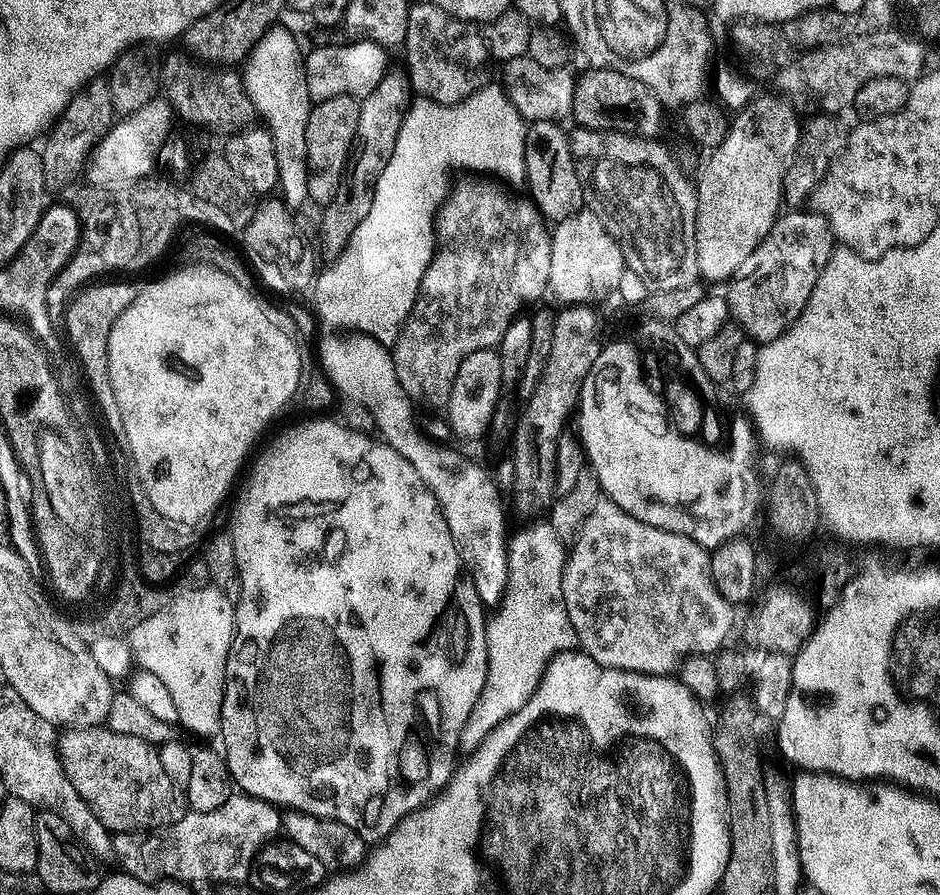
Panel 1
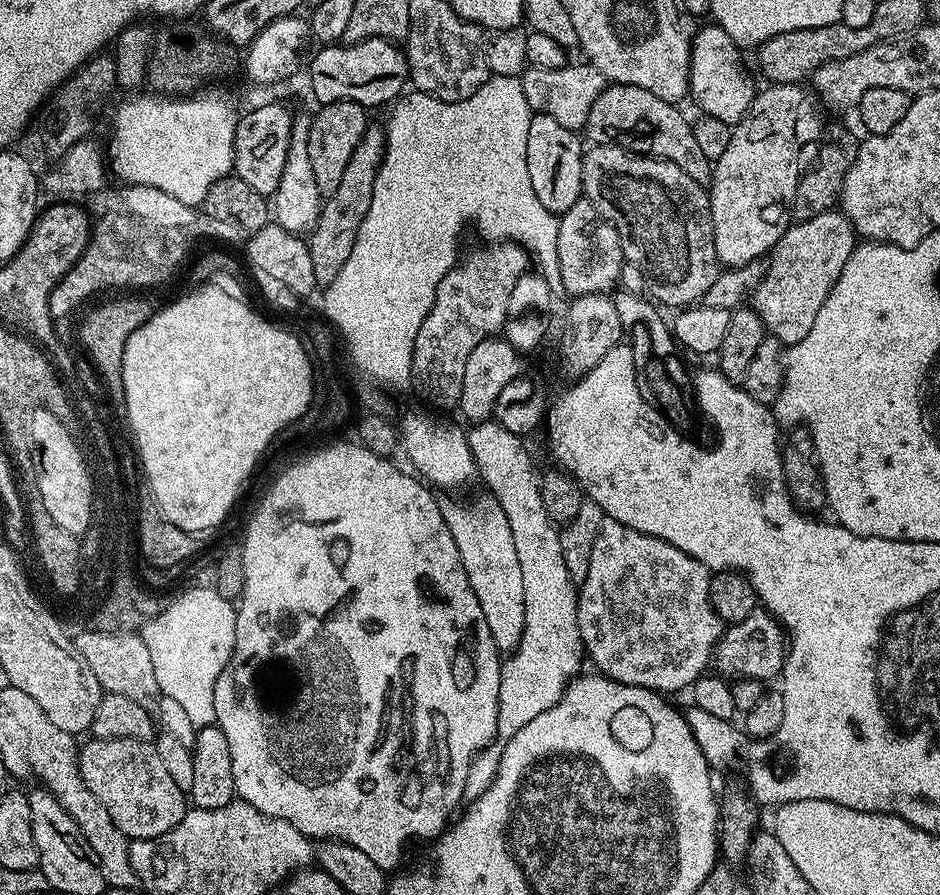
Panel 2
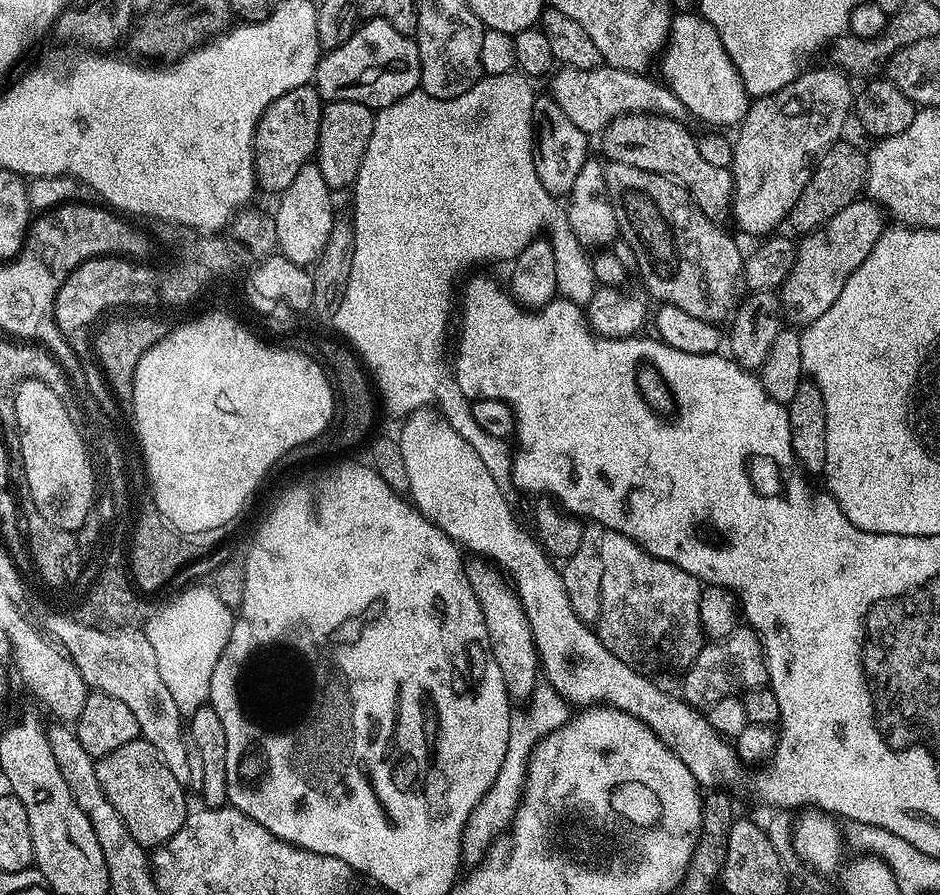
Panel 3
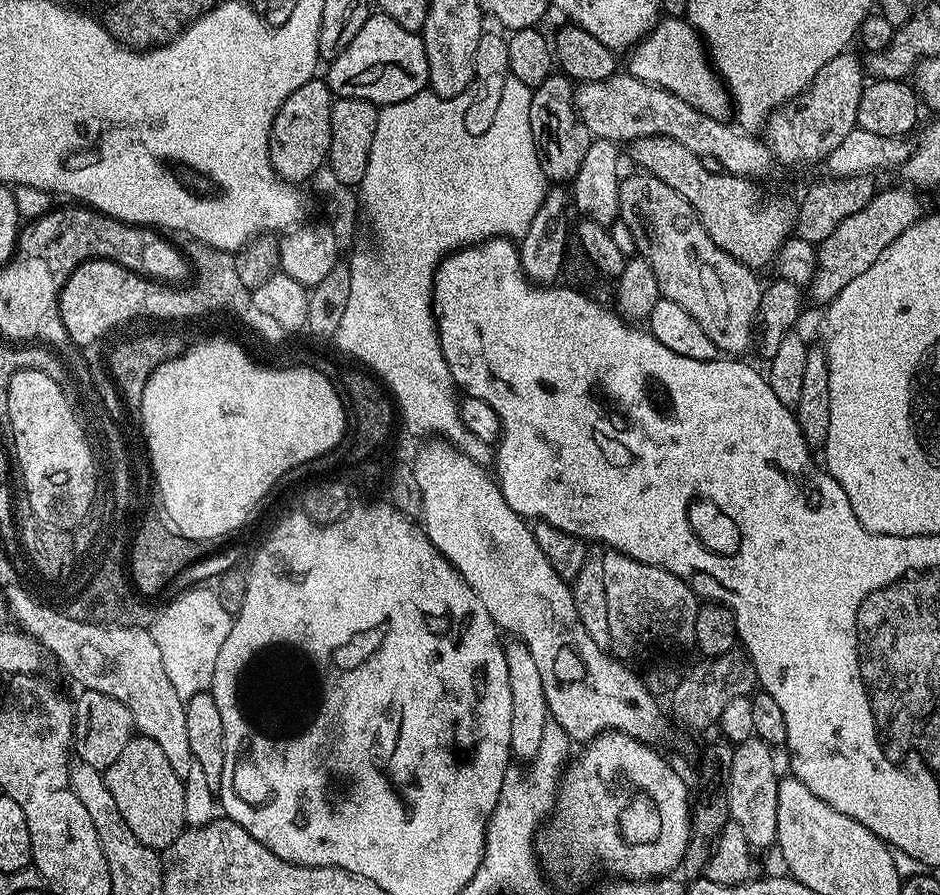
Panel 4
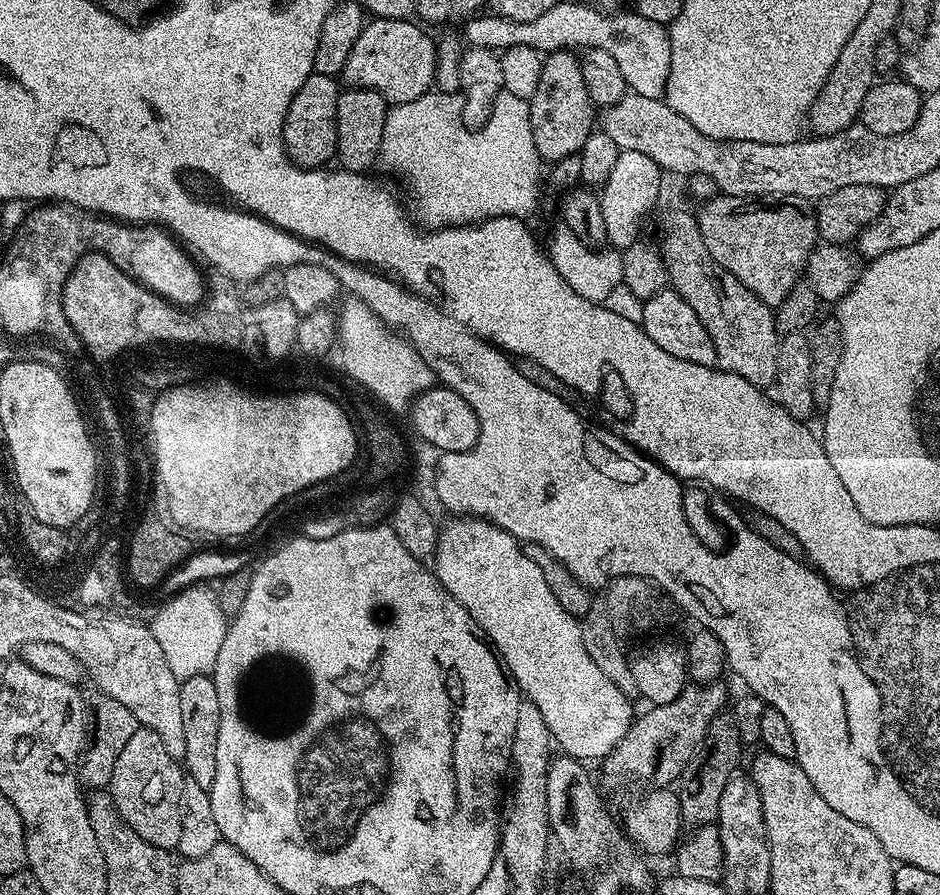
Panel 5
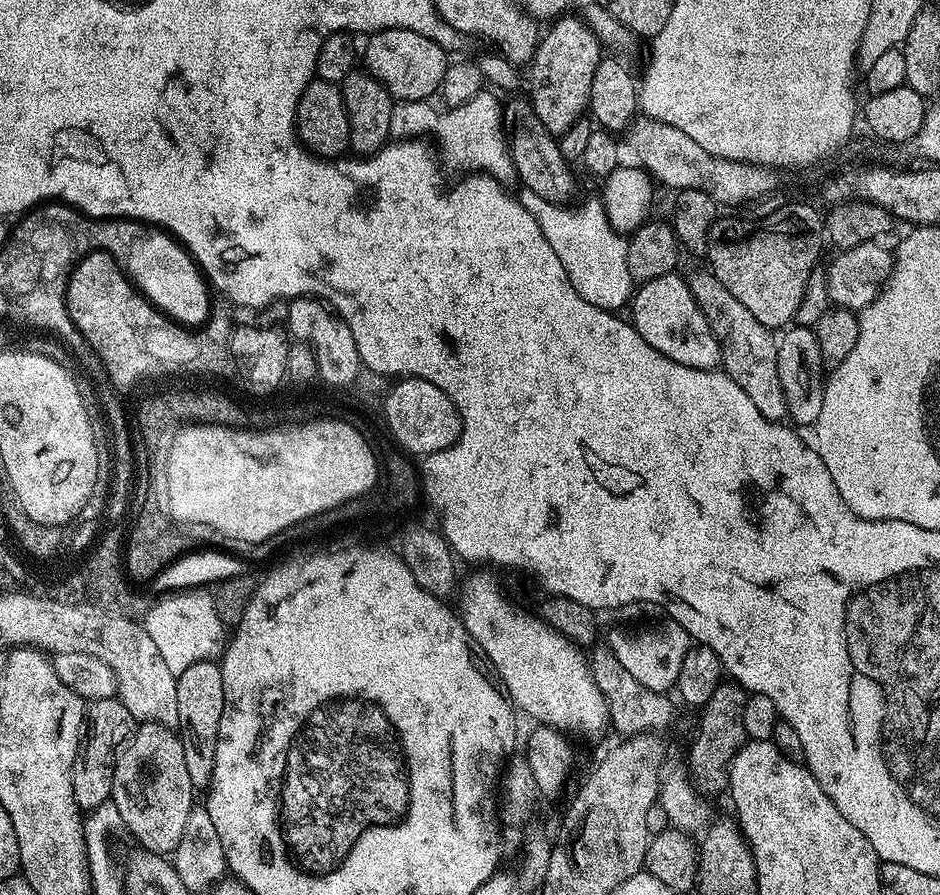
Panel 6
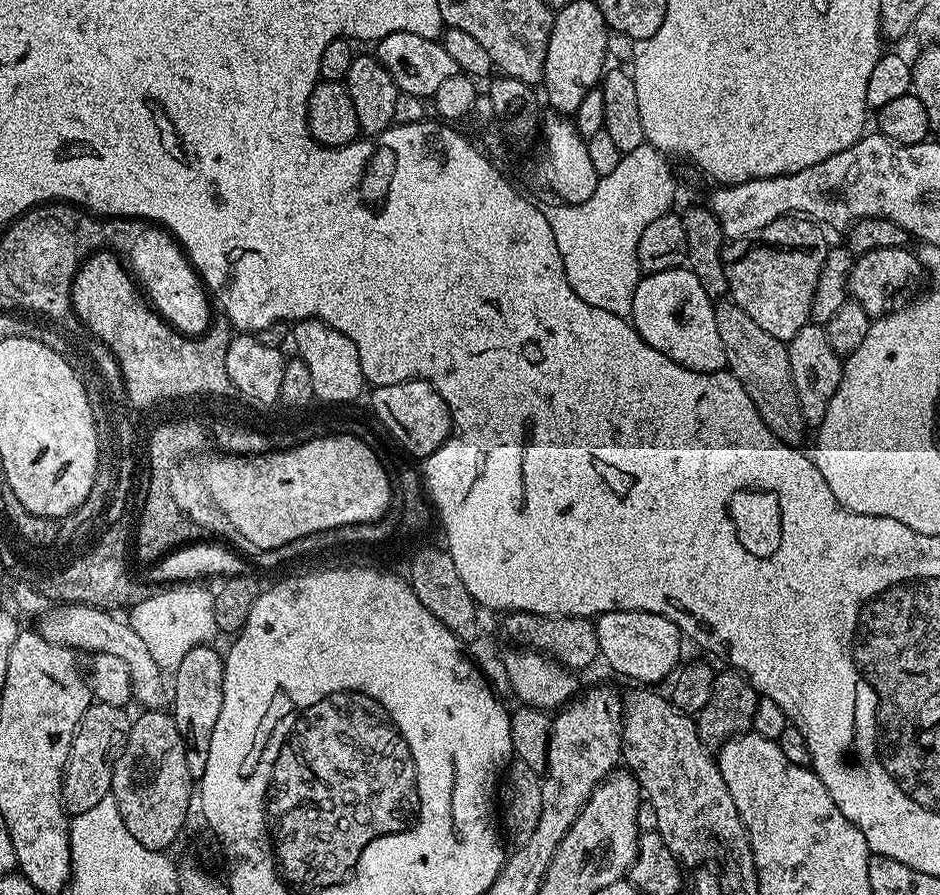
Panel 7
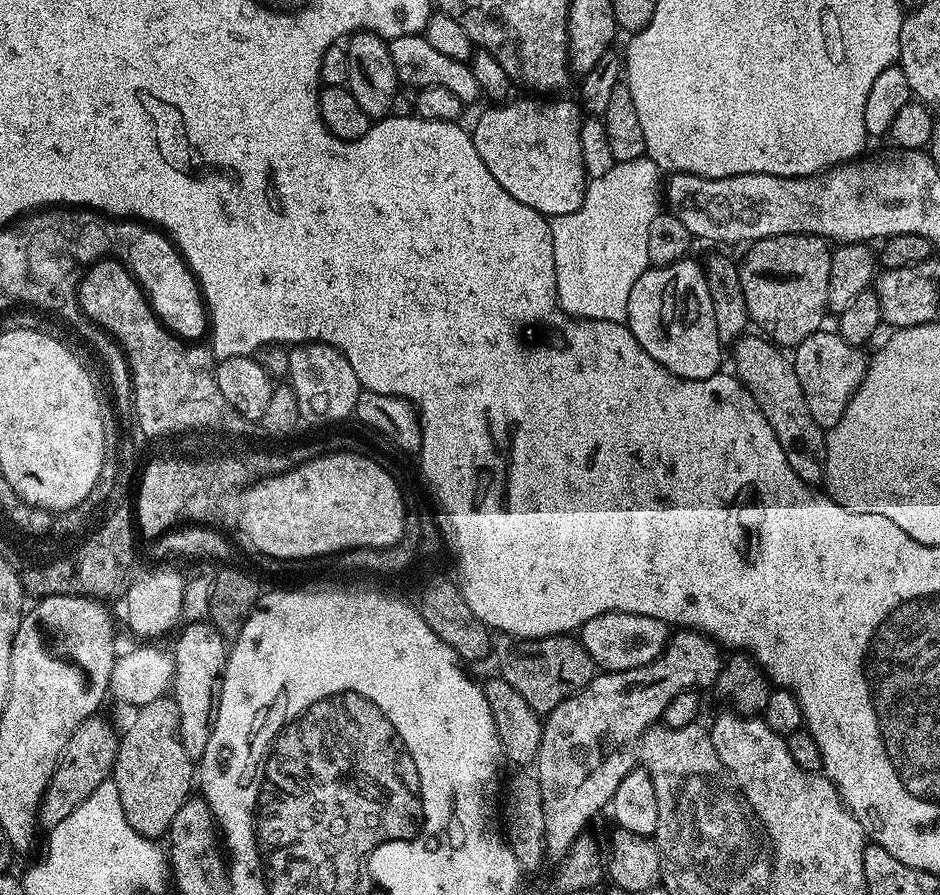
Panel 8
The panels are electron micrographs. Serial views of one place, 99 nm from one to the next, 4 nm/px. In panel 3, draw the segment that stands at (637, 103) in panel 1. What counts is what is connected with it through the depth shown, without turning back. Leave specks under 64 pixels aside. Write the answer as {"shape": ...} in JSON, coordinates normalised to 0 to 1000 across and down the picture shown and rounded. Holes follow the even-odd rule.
{"shape":[[[667,125],[648,135],[637,149],[636,156],[650,182],[679,185],[679,190],[711,197],[732,211],[747,239],[766,244],[769,237],[771,240],[776,236],[779,225],[779,193],[774,188],[751,181],[744,172],[741,153],[735,152],[723,137],[722,133],[702,130],[698,125]]]}

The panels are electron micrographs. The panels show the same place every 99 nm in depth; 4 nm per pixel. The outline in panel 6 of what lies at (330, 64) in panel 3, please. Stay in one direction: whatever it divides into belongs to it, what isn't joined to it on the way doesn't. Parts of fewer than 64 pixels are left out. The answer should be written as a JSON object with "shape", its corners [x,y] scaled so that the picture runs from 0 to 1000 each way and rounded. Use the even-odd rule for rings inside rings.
{"shape":[[[409,31],[395,37],[390,45],[391,50],[385,54],[386,75],[422,113],[455,112],[467,104],[479,67],[457,42],[431,31]]]}

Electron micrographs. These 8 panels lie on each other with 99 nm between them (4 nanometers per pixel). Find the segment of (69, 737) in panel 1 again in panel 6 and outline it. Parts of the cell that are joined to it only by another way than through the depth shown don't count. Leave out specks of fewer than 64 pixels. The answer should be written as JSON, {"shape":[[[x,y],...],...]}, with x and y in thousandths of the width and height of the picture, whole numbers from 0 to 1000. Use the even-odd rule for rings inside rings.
{"shape":[[[150,808],[141,818],[139,827],[132,832],[123,846],[121,874],[119,875],[119,892],[117,897],[126,901],[128,921],[136,924],[138,933],[145,937],[148,946],[156,952],[167,952],[178,958],[183,954],[193,940],[194,926],[206,899],[206,882],[202,874],[202,865],[198,860],[198,846],[194,844],[194,829],[190,821],[176,809]]]}

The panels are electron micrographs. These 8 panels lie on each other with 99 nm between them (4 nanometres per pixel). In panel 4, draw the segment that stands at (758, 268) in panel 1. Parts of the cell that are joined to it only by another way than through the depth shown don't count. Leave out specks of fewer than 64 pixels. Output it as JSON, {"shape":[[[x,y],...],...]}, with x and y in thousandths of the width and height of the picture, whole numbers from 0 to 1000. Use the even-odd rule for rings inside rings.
{"shape":[[[961,209],[933,213],[926,226],[921,226],[921,230],[913,235],[913,239],[904,239],[904,244],[900,244],[900,248],[896,248],[891,257],[883,261],[883,266],[870,274],[868,302],[862,325],[873,342],[884,340],[888,331],[896,328],[896,324],[900,324],[900,320],[904,320],[904,315],[913,311],[913,306],[918,306],[920,302],[926,302],[926,297],[930,297],[934,284],[938,284],[938,279],[943,279],[943,275],[951,270],[951,266],[964,261],[964,257],[968,257],[968,253],[980,245],[979,223],[974,220],[978,218],[969,209]]]}

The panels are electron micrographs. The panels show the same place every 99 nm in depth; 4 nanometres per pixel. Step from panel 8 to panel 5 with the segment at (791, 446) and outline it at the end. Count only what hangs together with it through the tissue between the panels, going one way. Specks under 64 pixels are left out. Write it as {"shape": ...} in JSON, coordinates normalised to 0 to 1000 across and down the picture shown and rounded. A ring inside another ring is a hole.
{"shape":[[[719,237],[706,250],[706,269],[701,269],[700,276],[711,298],[711,312],[716,326],[730,337],[734,337],[734,346],[747,355],[747,364],[751,364],[751,373],[762,388],[762,410],[770,416],[780,416],[794,427],[798,427],[806,435],[817,436],[824,430],[828,418],[828,391],[830,390],[830,375],[826,369],[826,355],[822,345],[812,340],[802,327],[794,324],[781,306],[777,306],[764,293],[760,293],[760,284],[751,279],[751,270],[747,266],[744,245],[732,237]]]}

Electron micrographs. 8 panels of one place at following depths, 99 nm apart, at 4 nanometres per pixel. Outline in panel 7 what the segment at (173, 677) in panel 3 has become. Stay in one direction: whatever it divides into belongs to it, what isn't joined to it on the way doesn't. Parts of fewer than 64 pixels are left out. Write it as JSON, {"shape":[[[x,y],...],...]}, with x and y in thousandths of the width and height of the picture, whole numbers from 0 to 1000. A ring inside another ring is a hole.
{"shape":[[[197,650],[190,655],[179,655],[166,663],[154,665],[149,679],[144,684],[144,698],[140,702],[151,717],[155,717],[155,726],[168,740],[171,749],[186,749],[211,722],[226,717],[232,711],[230,696],[228,695],[228,668],[227,658],[212,657],[209,650]]]}

